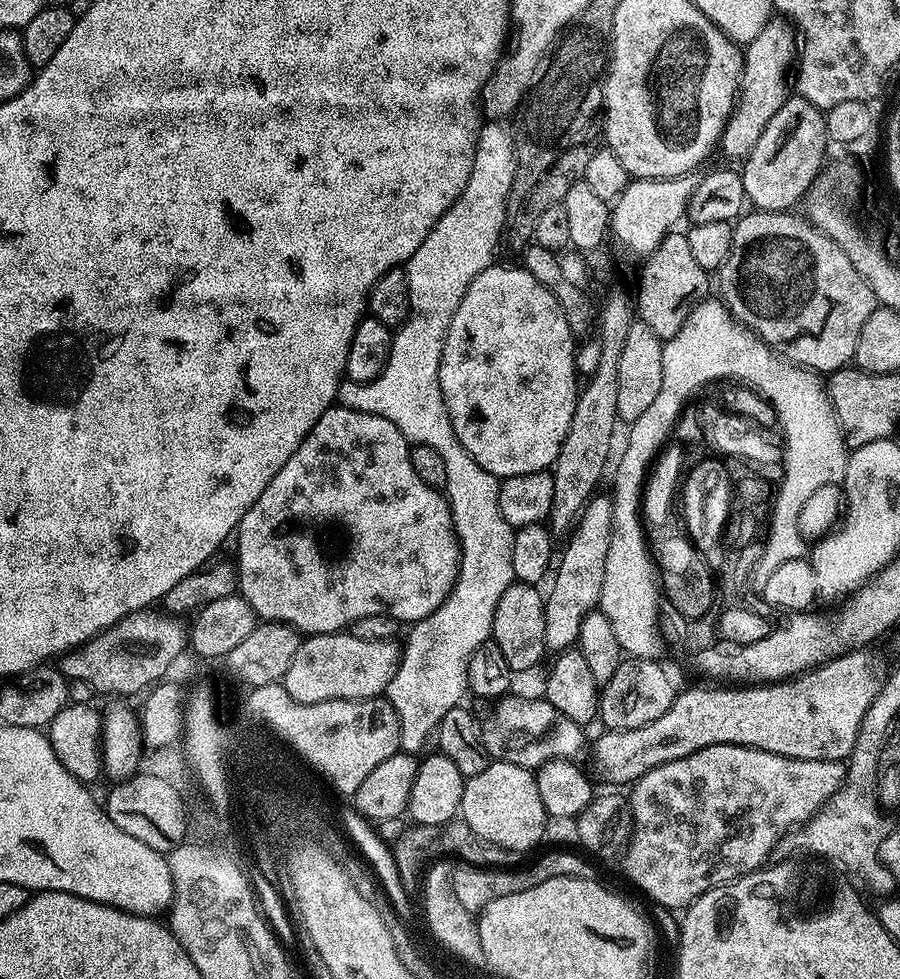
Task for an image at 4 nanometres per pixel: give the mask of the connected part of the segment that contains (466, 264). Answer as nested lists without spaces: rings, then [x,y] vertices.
[[[488,122],[481,127],[480,137],[476,143],[474,166],[470,170],[470,182],[466,190],[454,202],[440,221],[430,230],[426,242],[414,250],[408,259],[406,271],[410,286],[410,314],[407,322],[395,329],[392,338],[390,358],[382,374],[369,384],[359,384],[347,378],[341,380],[336,399],[339,407],[358,410],[362,414],[378,414],[386,418],[386,422],[394,422],[409,445],[421,444],[430,446],[442,457],[446,466],[446,486],[442,489],[448,498],[452,511],[452,521],[456,531],[456,539],[460,542],[460,573],[452,592],[426,618],[415,621],[408,632],[408,641],[403,641],[400,654],[400,665],[390,678],[386,699],[394,706],[400,719],[400,747],[405,752],[419,753],[419,748],[435,733],[436,727],[451,708],[457,707],[460,700],[468,692],[468,667],[470,654],[482,646],[482,642],[490,639],[494,610],[498,606],[498,598],[506,594],[506,590],[516,580],[514,574],[514,529],[506,518],[502,518],[502,510],[498,506],[501,477],[490,474],[490,470],[482,470],[470,454],[458,442],[458,434],[454,434],[454,426],[450,422],[450,414],[446,410],[444,395],[440,389],[440,359],[446,342],[446,334],[450,330],[450,322],[474,278],[482,274],[482,270],[493,267],[496,248],[501,247],[504,235],[504,219],[508,209],[508,195],[516,177],[516,158],[512,154],[510,132],[503,123]]]

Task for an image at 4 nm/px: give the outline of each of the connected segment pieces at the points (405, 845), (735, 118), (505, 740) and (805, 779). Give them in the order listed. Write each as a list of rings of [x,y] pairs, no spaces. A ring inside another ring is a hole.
[[[463,818],[447,820],[438,826],[416,824],[409,827],[395,843],[391,845],[394,866],[398,866],[398,878],[402,882],[402,890],[410,898],[416,898],[422,892],[422,877],[433,862],[443,861],[443,856],[457,856],[457,861],[480,868],[518,868],[522,864],[522,853],[518,850],[506,850],[506,846],[498,846],[494,842],[486,842]]]
[[[773,18],[762,26],[758,38],[743,49],[744,73],[740,75],[738,103],[724,128],[722,152],[728,156],[743,158],[754,150],[754,142],[766,130],[766,122],[782,110],[790,95],[790,73],[798,60],[798,32],[787,19]],[[789,88],[789,89],[788,89]]]
[[[509,694],[491,705],[488,721],[483,721],[484,749],[492,760],[517,764],[523,768],[538,769],[551,760],[572,760],[584,748],[585,729],[570,722],[566,714],[554,710],[543,698]]]
[[[715,744],[706,746],[686,758],[678,758],[674,762],[666,762],[654,770],[650,770],[641,780],[631,785],[630,807],[632,810],[632,835],[624,856],[624,872],[653,900],[664,908],[687,909],[689,904],[700,899],[704,892],[713,891],[719,884],[731,884],[742,876],[751,876],[765,867],[764,859],[772,852],[780,836],[791,833],[797,826],[813,815],[844,784],[846,768],[839,760],[799,760],[789,756],[779,756],[773,752],[764,752],[760,748],[747,748],[741,744]]]

